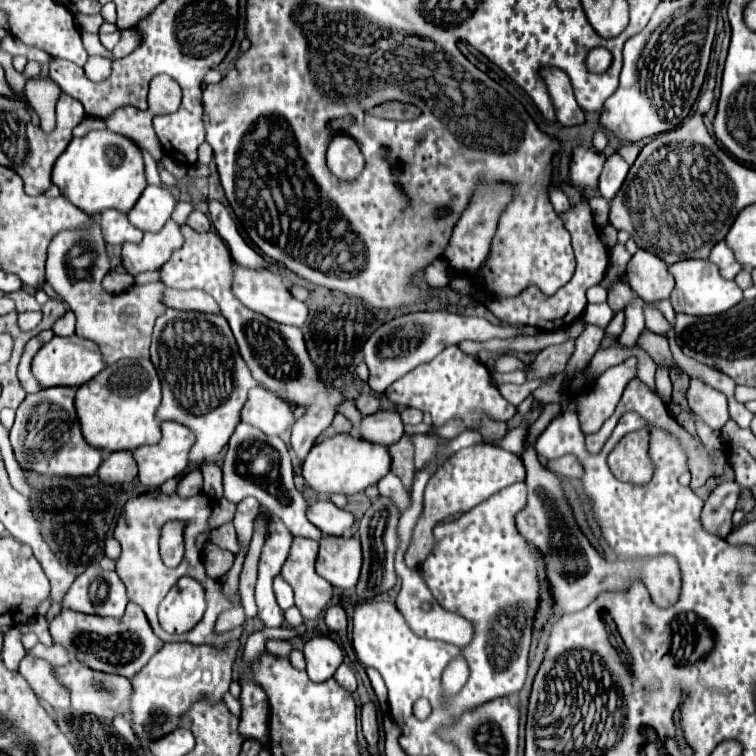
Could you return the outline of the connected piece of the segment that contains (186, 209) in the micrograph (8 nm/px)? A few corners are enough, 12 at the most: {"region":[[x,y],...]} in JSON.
{"region":[[179,201],[172,219],[179,225],[186,225],[193,207]]}

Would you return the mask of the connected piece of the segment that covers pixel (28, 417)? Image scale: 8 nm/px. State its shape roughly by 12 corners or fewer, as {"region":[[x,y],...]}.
{"region":[[74,387],[26,395],[10,445],[20,469],[92,477]]}

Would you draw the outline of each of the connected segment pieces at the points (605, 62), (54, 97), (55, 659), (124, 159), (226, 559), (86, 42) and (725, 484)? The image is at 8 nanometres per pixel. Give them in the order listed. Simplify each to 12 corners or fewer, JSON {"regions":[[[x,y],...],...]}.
{"regions":[[[604,47],[588,53],[586,66],[602,73],[611,65],[611,54]],[[26,79],[24,95],[44,131],[54,129],[60,87],[52,79]],[[34,645],[26,655],[42,657],[52,665],[66,665],[68,653],[64,647]],[[112,131],[74,137],[52,183],[88,215],[128,213],[142,153]],[[213,543],[204,548],[206,573],[220,579],[233,566],[235,555]],[[82,33],[83,46],[89,56],[114,59],[112,51],[102,47],[98,35]],[[722,481],[702,509],[702,527],[726,538],[744,489]]]}

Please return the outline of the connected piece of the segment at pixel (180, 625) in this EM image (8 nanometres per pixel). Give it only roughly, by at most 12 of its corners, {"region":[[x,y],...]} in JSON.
{"region":[[182,577],[158,607],[168,633],[202,619],[206,599],[196,579]]}

